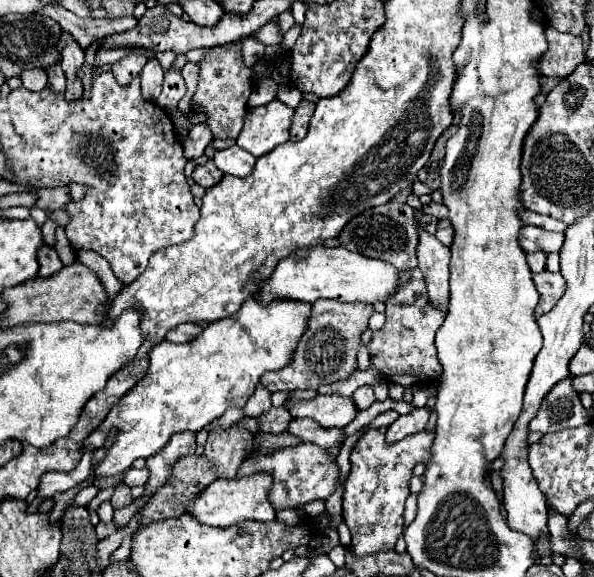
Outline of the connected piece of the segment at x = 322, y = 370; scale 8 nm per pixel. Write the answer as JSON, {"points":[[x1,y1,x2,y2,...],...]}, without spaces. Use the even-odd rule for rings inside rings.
{"points":[[317,300,309,320,309,330,301,336,295,350,293,362,277,372,265,372,261,384,269,392,291,392,291,390,315,390,321,384,333,384,347,380,357,370,359,336,365,332,367,322,373,314,373,304,343,304,337,300]]}

